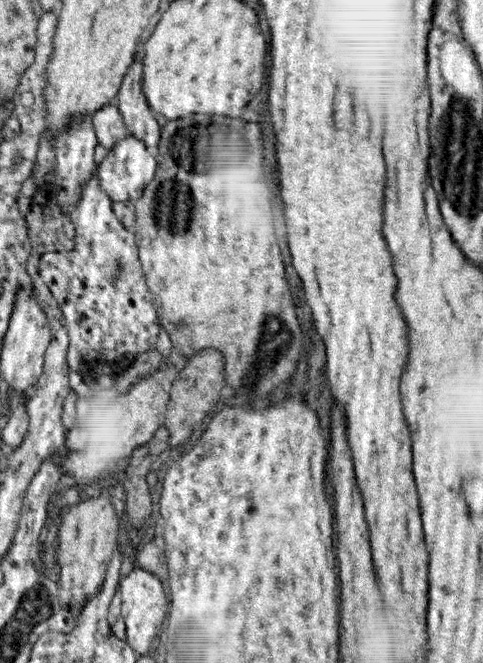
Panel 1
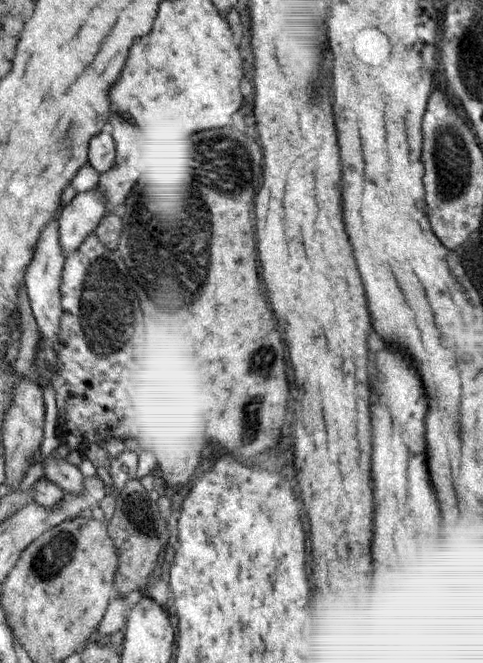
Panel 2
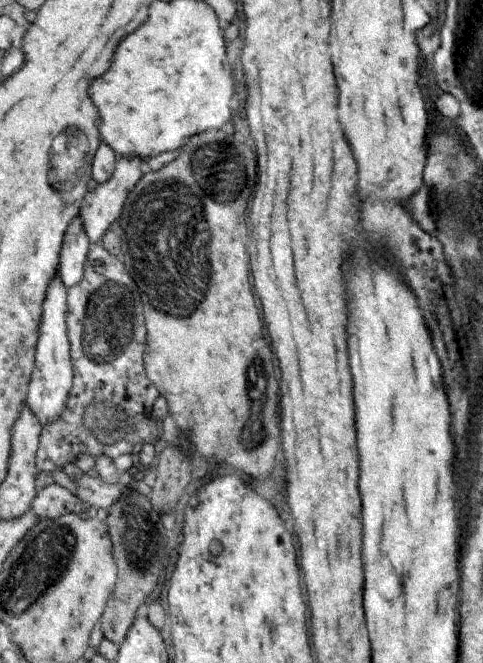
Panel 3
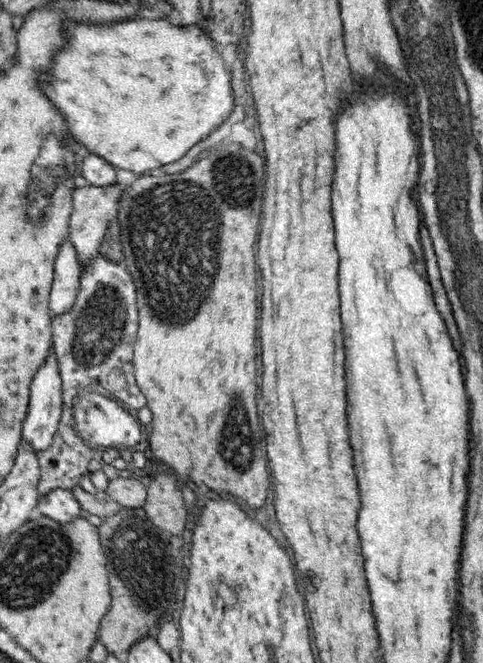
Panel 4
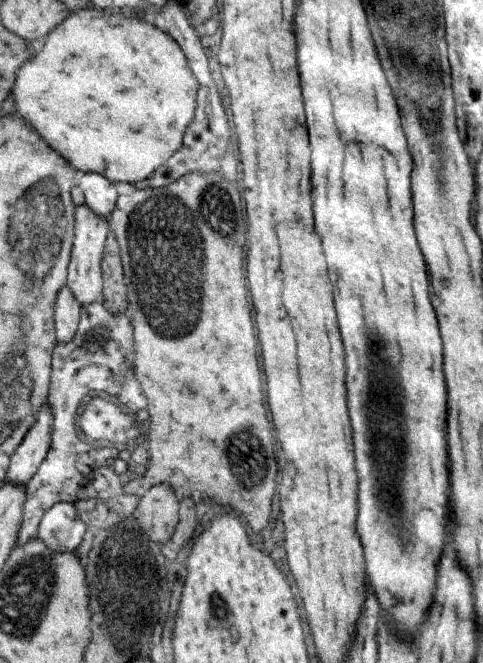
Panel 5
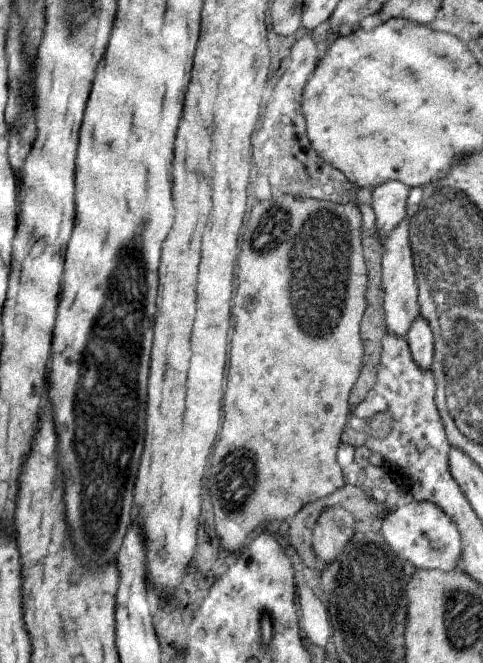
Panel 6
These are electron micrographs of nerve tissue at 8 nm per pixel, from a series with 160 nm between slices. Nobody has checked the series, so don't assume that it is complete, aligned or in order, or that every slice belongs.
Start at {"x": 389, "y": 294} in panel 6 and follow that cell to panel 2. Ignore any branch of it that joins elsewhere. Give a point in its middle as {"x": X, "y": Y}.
{"x": 133, "y": 155}

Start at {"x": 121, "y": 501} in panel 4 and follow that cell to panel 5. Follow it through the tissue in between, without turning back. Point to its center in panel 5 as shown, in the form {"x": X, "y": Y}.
{"x": 182, "y": 246}

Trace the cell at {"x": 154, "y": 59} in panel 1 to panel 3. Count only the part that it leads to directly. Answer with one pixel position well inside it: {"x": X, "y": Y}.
{"x": 172, "y": 81}

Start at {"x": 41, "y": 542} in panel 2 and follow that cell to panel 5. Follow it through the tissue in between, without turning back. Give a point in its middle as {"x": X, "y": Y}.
{"x": 40, "y": 607}

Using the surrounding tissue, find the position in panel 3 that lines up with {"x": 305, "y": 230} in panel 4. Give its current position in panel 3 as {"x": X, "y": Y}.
{"x": 292, "y": 247}

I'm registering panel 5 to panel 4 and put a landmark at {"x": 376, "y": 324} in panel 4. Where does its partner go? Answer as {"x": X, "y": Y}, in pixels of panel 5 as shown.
{"x": 371, "y": 327}

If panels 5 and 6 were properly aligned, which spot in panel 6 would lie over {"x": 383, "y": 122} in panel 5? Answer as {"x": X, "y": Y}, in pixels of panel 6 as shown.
{"x": 99, "y": 122}

